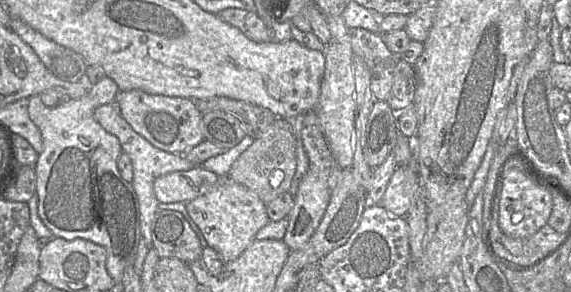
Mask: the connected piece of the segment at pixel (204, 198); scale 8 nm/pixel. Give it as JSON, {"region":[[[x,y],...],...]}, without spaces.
{"region":[[[220,177],[207,193],[186,202],[185,206],[207,245],[222,255],[224,263],[237,259],[256,240],[256,233],[270,221],[262,200],[247,187],[227,177]]]}

